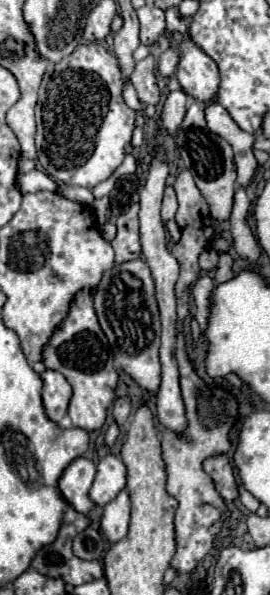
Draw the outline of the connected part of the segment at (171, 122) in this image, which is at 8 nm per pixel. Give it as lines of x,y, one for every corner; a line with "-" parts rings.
171,91
163,109
161,109
161,115
159,115
159,121
161,121
161,127
173,135
177,131
177,127
181,125
183,117
185,117
185,103
187,103
187,95
183,91

